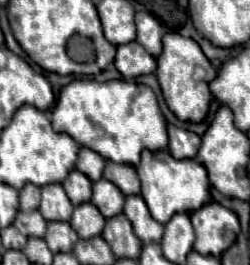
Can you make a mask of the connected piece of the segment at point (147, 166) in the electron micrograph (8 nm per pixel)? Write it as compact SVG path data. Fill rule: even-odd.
M143 150L141 162L137 166L137 174L141 180L141 196L147 202L151 216L161 224L165 224L177 212L191 214L199 210L199 206L211 200L207 170L203 168L203 164L199 164L193 158L175 160L171 158L169 150L157 150L157 152Z

